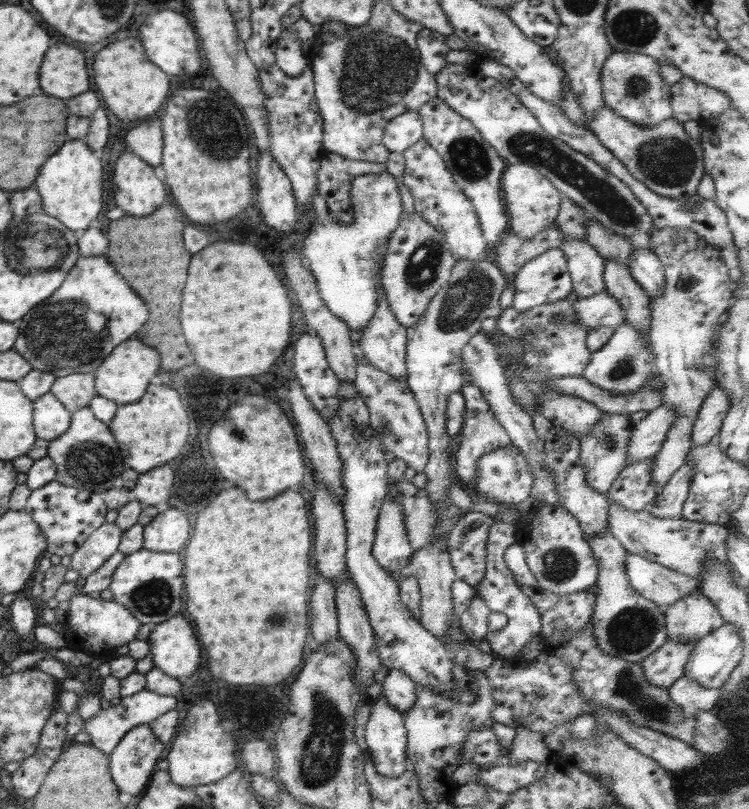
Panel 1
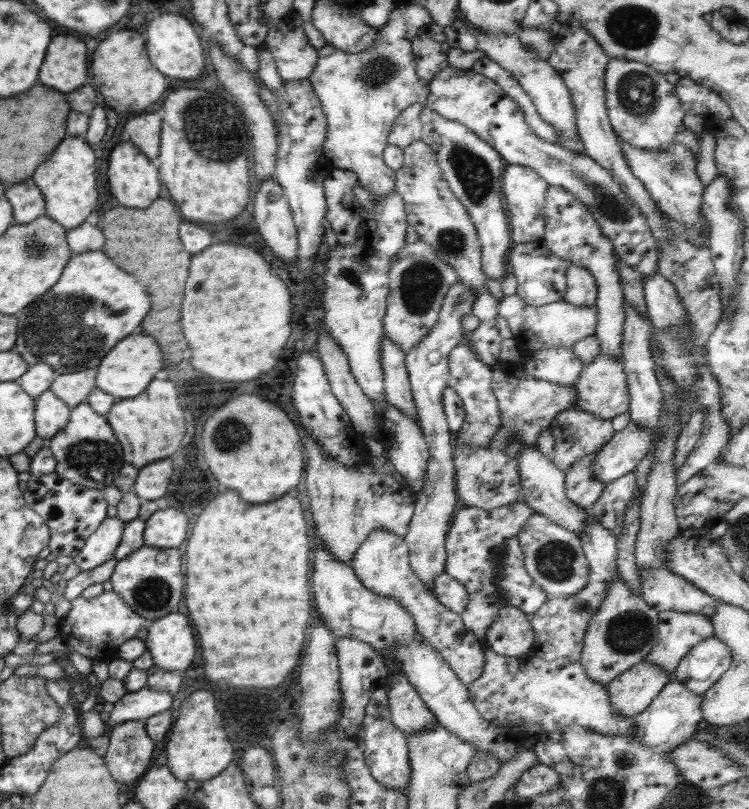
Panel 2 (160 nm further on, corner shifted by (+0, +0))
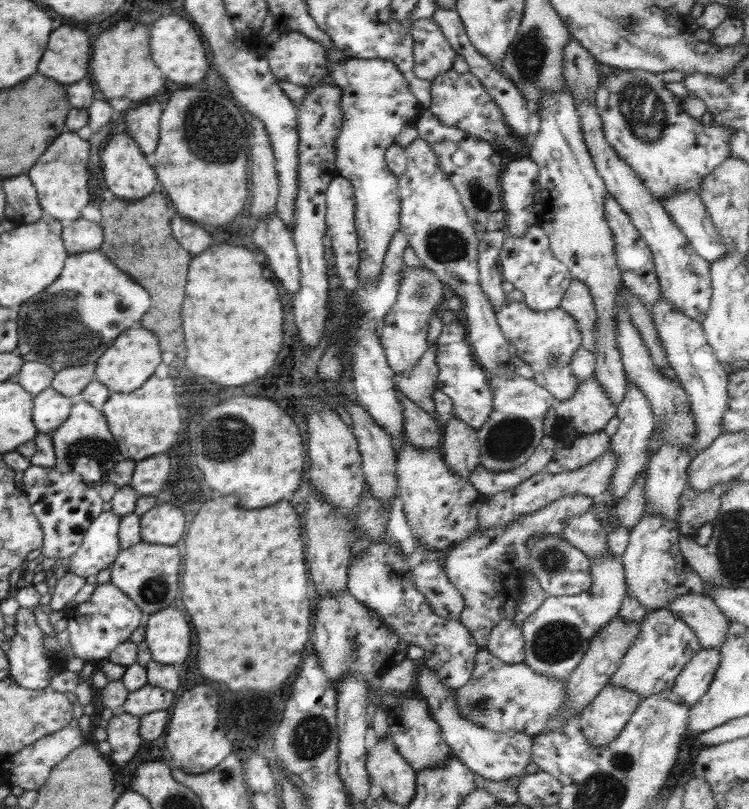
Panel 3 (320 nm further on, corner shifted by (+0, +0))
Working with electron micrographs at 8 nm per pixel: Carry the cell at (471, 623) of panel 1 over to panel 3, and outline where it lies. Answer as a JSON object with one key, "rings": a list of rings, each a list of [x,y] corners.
{"rings":[[[583,495],[562,496],[548,506],[535,510],[532,514],[519,516],[517,520],[513,520],[513,522],[507,524],[498,536],[490,538],[477,528],[477,531],[472,536],[455,544],[453,548],[446,552],[446,555],[440,558],[448,580],[460,591],[464,599],[465,605],[457,622],[466,626],[466,629],[474,637],[479,649],[485,648],[488,644],[490,633],[494,627],[500,625],[502,620],[516,616],[517,606],[525,595],[523,581],[525,580],[526,572],[533,573],[527,542],[533,536],[541,536],[541,534],[553,534],[553,536],[560,537],[561,532],[565,529],[567,520],[573,516],[588,512],[594,502],[592,498]]]}

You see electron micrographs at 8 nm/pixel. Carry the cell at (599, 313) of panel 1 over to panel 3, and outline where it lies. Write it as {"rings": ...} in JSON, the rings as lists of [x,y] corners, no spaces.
{"rings":[[[523,302],[504,303],[497,311],[497,323],[508,343],[516,347],[516,355],[530,365],[532,372],[544,373],[548,369],[569,366],[572,357],[582,344],[577,322],[560,307],[538,312]]]}

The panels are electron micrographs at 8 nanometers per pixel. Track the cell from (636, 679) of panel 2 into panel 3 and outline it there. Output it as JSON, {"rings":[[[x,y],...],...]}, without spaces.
{"rings":[[[607,684],[578,714],[578,725],[590,746],[608,746],[642,700],[635,690]]]}

